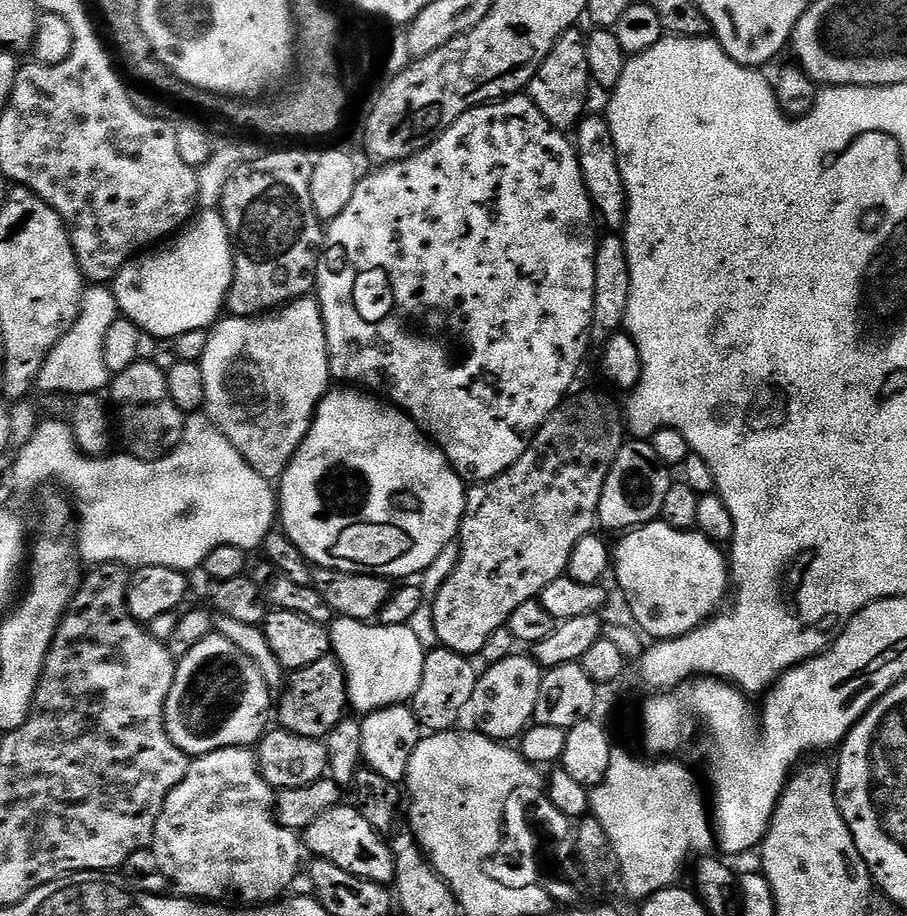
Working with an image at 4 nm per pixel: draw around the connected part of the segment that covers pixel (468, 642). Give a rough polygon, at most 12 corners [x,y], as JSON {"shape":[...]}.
{"shape":[[569,395],[510,470],[467,489],[437,590],[479,657],[597,531],[626,420]]}

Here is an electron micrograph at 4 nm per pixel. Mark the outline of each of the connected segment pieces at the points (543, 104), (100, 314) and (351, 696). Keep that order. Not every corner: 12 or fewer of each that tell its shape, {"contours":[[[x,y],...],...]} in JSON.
{"contours":[[[561,34],[526,92],[551,124],[575,129],[592,87],[586,36]],[[111,287],[85,291],[76,326],[46,358],[42,388],[96,394],[107,385]],[[341,616],[332,652],[360,714],[411,701],[426,647],[408,624]]]}

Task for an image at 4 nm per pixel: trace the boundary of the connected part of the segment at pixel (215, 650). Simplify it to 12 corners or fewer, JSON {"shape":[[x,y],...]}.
{"shape":[[213,634],[179,657],[164,721],[189,758],[255,745],[273,693]]}

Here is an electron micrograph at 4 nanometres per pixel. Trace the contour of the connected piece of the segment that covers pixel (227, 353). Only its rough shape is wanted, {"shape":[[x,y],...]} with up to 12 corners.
{"shape":[[319,299],[211,329],[203,411],[276,480],[330,388]]}

